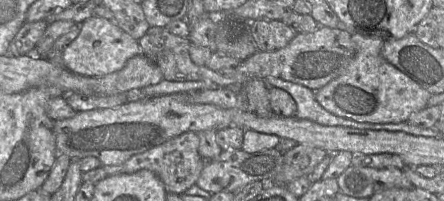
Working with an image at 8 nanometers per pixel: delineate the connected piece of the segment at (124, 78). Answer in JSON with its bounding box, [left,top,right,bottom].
[91,54,164,95]

